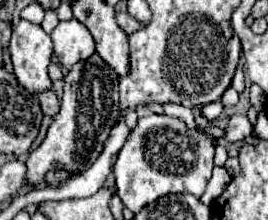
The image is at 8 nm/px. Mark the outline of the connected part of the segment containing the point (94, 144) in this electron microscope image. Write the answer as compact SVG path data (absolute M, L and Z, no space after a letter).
M90 56L84 62L72 66L72 70L64 78L64 96L60 100L60 110L52 118L48 134L44 142L28 156L26 166L28 174L26 180L36 186L44 188L44 176L50 170L68 168L72 174L80 174L82 170L90 168L98 154L104 150L104 142L108 132L118 116L118 74L98 56Z

